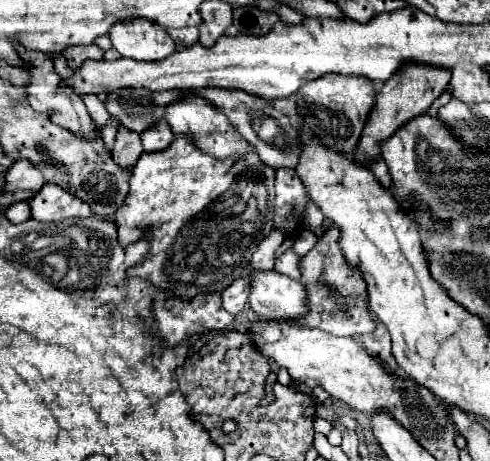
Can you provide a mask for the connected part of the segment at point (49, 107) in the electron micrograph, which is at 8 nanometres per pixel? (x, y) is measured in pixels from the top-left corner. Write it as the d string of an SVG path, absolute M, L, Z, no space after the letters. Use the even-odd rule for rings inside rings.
M24 51L24 55L28 55L28 59L32 59L32 63L36 63L36 67L32 67L32 71L30 71L30 75L32 75L30 85L26 87L30 105L40 113L50 113L50 119L56 125L70 131L72 135L82 137L86 141L94 141L98 137L98 133L100 133L100 127L88 115L88 109L86 109L84 101L82 101L82 97L76 95L72 91L72 87L62 85L62 77L54 71L54 61L50 57L46 57L46 55L32 55L32 51Z

